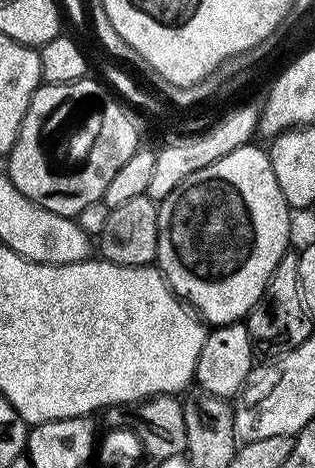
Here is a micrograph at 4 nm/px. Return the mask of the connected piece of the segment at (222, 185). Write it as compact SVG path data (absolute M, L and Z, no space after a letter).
M249 143L238 147L234 151L230 151L230 155L222 155L222 159L218 159L214 163L210 163L206 167L194 171L186 179L182 179L182 183L178 183L178 187L174 187L174 191L170 191L170 195L166 195L166 199L159 202L158 206L155 264L158 266L160 272L164 274L168 285L179 297L183 297L189 305L193 305L209 326L219 327L243 322L251 314L252 308L258 303L258 299L264 293L264 288L268 286L268 280L272 277L274 267L278 267L278 263L290 249L290 245L288 245L288 232L292 229L291 223L288 222L290 207L278 187L278 179L274 175L271 156L265 150L263 153L256 146L256 143Z

